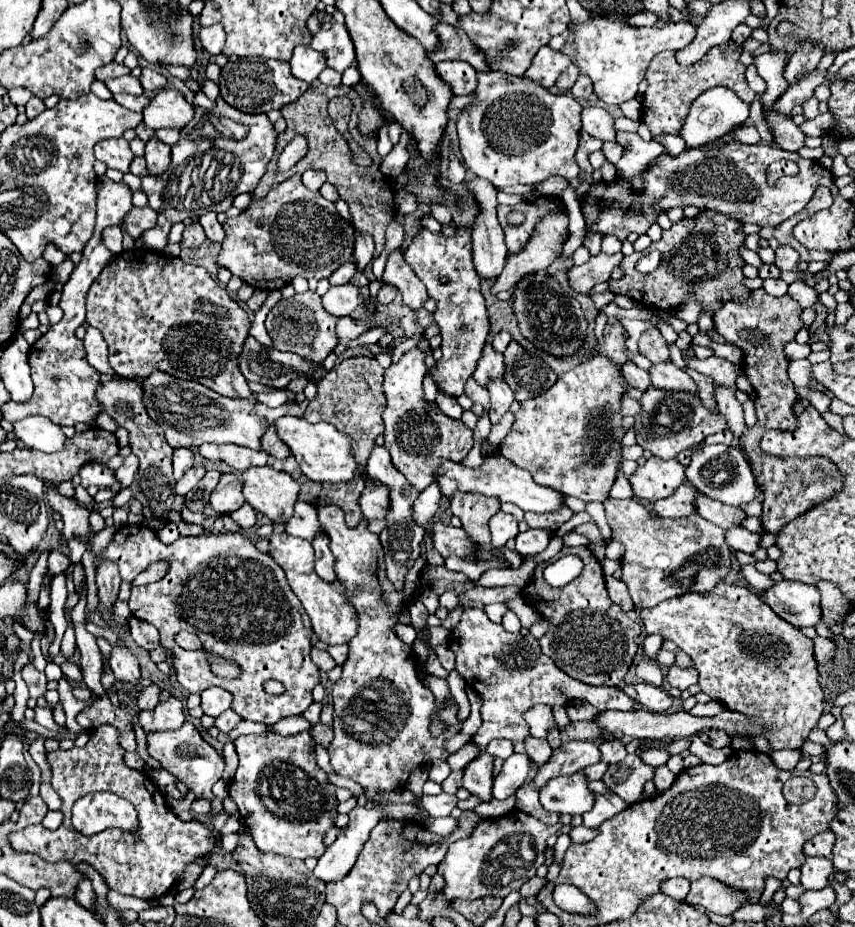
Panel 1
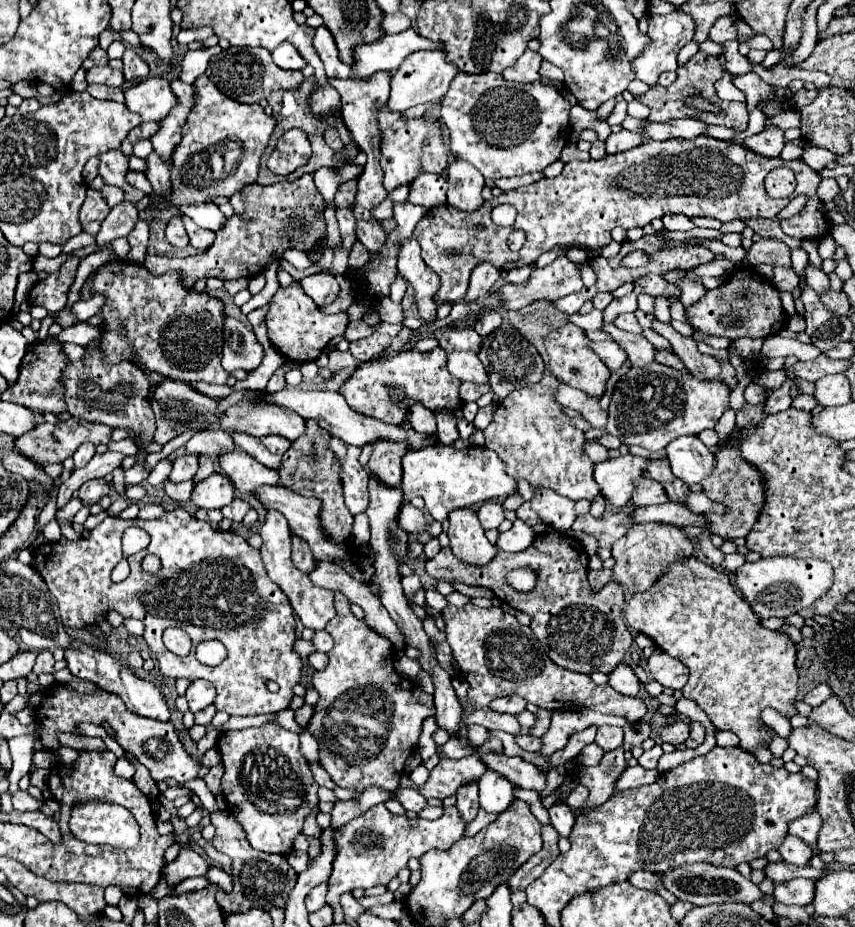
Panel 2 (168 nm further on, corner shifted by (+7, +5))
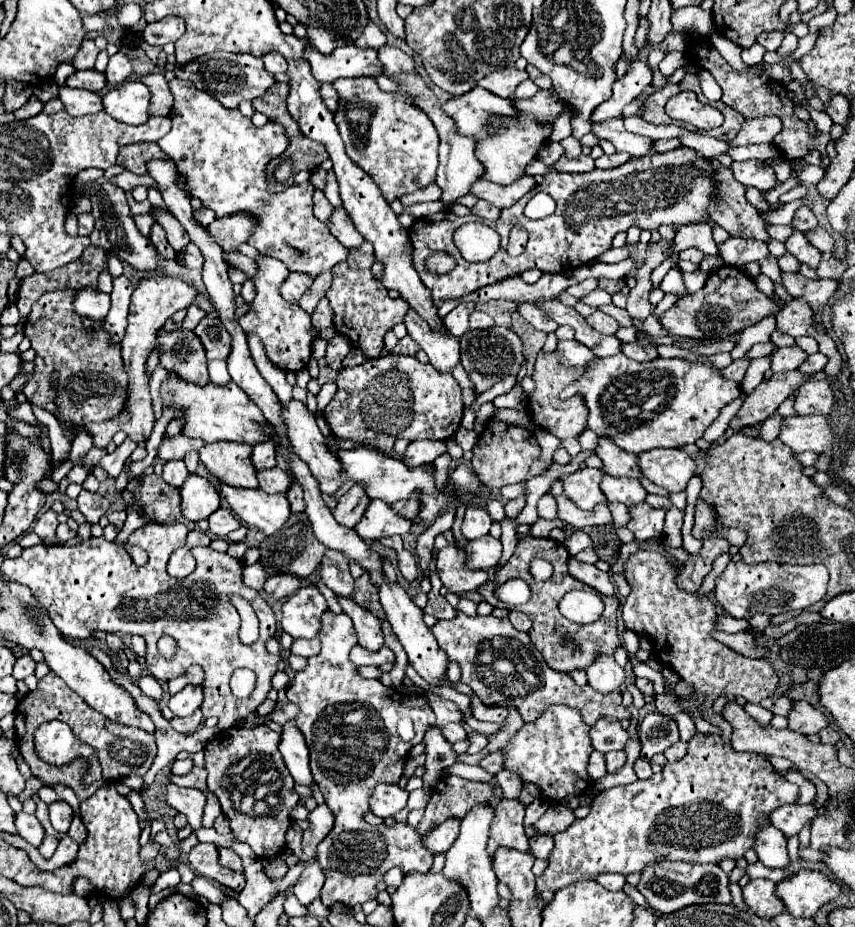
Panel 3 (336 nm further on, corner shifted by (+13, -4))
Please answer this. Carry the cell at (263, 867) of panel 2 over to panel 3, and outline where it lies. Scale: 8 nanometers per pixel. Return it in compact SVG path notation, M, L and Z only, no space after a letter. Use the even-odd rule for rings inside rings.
M170 783L166 787L166 795L164 795L166 803L170 807L174 807L176 811L184 813L188 819L188 825L192 829L200 829L200 821L202 821L202 813L204 813L204 805L206 805L206 797L204 793L196 791L196 789L182 789L176 787L174 783Z

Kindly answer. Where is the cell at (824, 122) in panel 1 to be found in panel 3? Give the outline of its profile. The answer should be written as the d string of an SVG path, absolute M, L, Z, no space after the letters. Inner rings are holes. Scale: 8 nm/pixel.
M776 115L748 117L744 119L734 141L730 141L730 147L748 145L748 143L772 143L780 131L782 131L782 121Z

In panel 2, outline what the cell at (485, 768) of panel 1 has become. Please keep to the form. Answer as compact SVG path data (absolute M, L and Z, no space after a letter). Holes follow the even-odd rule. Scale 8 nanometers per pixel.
M470 782L468 786L460 786L460 790L456 792L456 798L458 798L456 808L466 822L474 820L480 810L480 802L476 802L476 786L478 782Z

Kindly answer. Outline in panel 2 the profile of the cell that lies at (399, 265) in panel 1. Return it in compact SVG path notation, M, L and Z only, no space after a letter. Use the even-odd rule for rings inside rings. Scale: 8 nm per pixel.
M378 220L356 222L356 234L358 234L358 240L370 250L370 254L378 254L378 250L384 248L384 242L388 238L388 234L382 230Z

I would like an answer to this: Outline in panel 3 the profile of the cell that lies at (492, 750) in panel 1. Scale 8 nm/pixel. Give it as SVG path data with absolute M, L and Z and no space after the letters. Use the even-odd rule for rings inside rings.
M446 723L446 725L440 727L440 731L442 731L442 735L446 735L446 741L448 743L456 743L456 741L466 739L466 731L458 723Z

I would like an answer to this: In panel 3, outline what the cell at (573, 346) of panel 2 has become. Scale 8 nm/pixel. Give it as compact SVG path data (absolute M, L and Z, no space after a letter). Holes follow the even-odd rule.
M540 353L538 359L536 359L536 371L532 375L534 379L534 391L528 395L528 405L526 405L526 411L532 419L534 425L546 429L548 433L556 435L558 439L564 439L564 437L580 437L580 433L586 429L586 407L584 407L584 401L580 397L574 397L574 399L568 399L568 401L560 401L558 399L558 393L572 381L580 379L584 373L584 367L566 367L566 365L560 365L558 357L554 353Z

